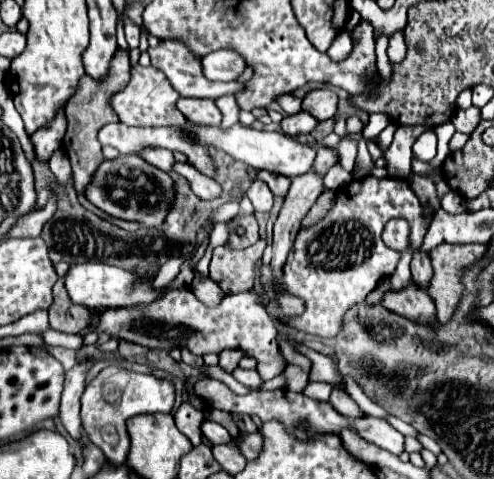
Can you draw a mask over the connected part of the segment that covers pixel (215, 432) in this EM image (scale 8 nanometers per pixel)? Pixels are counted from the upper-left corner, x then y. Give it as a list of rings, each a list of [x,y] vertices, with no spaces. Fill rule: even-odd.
[[[213,420],[201,422],[201,432],[203,432],[203,436],[205,436],[211,444],[227,444],[227,442],[231,440],[229,432],[227,432],[221,424],[217,424],[217,422],[213,422]]]

